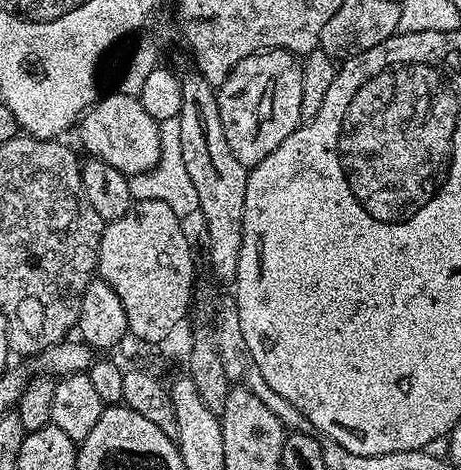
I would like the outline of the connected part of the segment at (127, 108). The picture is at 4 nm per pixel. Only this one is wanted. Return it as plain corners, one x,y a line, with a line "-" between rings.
116,90
112,95
96,98
95,102
83,112
78,124
78,146
88,152
90,158
100,159
122,175
128,177
140,175
157,165
161,157
160,123
141,105
141,101
133,95
126,95

